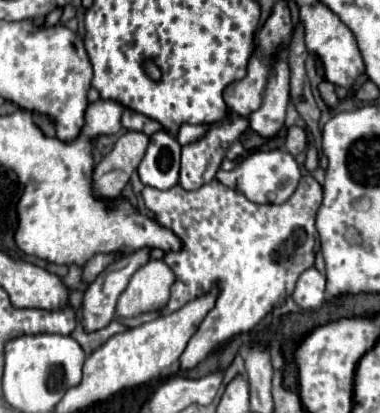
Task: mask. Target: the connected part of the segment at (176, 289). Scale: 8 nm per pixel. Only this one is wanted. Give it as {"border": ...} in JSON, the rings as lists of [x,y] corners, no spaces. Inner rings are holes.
{"border":[[[305,175],[299,181],[297,191],[289,201],[281,205],[257,205],[251,203],[243,193],[221,185],[217,179],[203,185],[197,191],[185,191],[179,185],[167,191],[159,191],[153,187],[145,187],[141,191],[145,205],[157,215],[157,221],[169,229],[173,229],[185,243],[181,253],[165,253],[165,263],[175,271],[175,283],[171,287],[171,299],[161,313],[177,311],[179,305],[193,301],[201,293],[207,293],[213,283],[221,287],[217,305],[207,313],[205,321],[199,325],[199,331],[191,337],[185,353],[181,355],[181,369],[193,369],[199,361],[203,361],[219,343],[227,339],[251,331],[269,311],[281,307],[287,297],[291,297],[299,275],[313,267],[315,263],[315,245],[317,245],[317,229],[315,229],[315,215],[323,201],[321,185],[311,177]]]}

